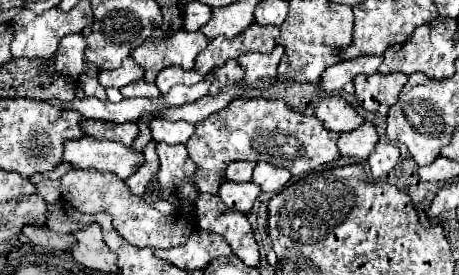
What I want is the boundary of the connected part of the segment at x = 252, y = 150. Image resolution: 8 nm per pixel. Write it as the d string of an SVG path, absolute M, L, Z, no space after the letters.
M241 98L211 114L207 120L195 124L195 134L187 140L185 146L191 160L197 164L193 184L201 192L217 194L221 184L219 174L233 160L269 162L273 166L283 166L293 176L297 176L339 158L337 138L339 134L325 130L315 116L295 112L285 102L267 98Z

